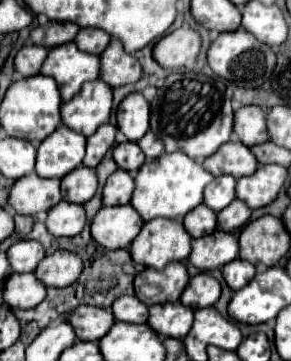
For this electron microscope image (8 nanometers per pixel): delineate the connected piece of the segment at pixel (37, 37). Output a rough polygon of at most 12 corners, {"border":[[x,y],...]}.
{"border":[[70,21],[36,27],[30,39],[52,49],[74,41],[80,27]]}

